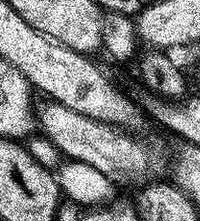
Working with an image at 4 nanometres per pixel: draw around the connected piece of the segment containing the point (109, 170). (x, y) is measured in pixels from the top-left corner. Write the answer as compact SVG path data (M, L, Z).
M51 100L43 103L45 106L38 110L38 130L41 135L48 138L60 150L61 155L65 159L81 161L82 164L90 164L96 168L102 175L108 177L117 187L132 186L139 187L141 184L147 183L149 180L155 179L156 174L160 170L160 162L156 159L156 154L144 142L139 142L136 136L125 132L114 126L107 126L98 120L94 120L90 116L82 116L78 112L74 112L70 108L66 108L60 102Z

